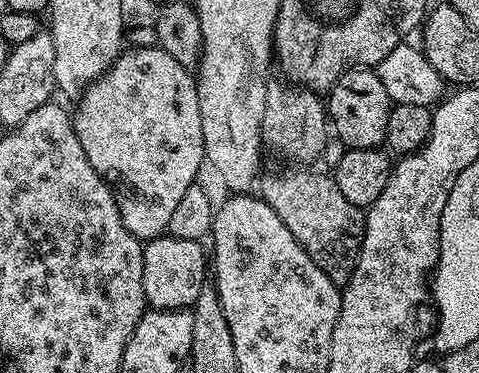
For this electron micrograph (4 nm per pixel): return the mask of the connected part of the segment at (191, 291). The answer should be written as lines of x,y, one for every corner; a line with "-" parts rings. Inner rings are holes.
166,233
146,240
143,249
143,288
147,307
157,311
194,308
197,297
209,279
209,255
200,240
185,241

